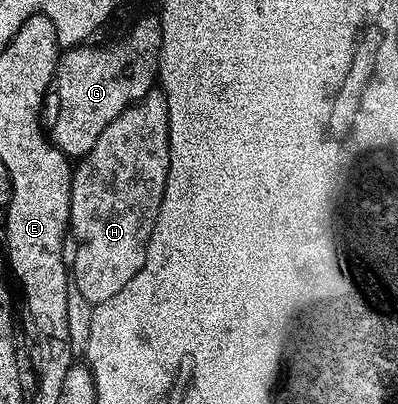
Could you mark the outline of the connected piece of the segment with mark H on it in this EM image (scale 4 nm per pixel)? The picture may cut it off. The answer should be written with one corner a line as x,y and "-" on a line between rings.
159,91
147,93
141,101
126,107
126,111
122,111
122,115
118,115
102,135
98,135
98,143
90,147
88,154
79,158
72,174
70,191
70,238
77,243
70,280
94,307
98,303
106,303
106,299
114,299
114,295
118,295
118,291
122,291
122,287
142,271
148,240
158,219
167,174
168,108
163,93

